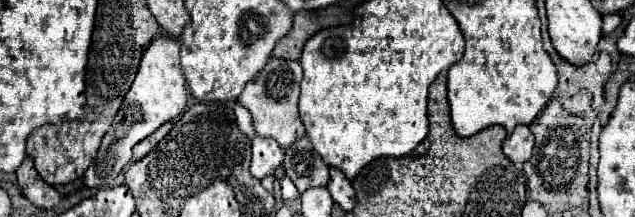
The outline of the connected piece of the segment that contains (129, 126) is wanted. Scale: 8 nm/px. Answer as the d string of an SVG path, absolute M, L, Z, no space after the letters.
M159 35L153 39L153 45L149 45L149 49L143 53L137 77L129 93L125 95L125 101L111 125L111 131L103 137L97 157L85 171L83 177L85 187L99 189L111 185L115 177L121 173L121 169L131 161L133 147L141 139L151 135L155 129L159 129L163 123L171 121L173 117L179 117L185 111L185 105L187 105L187 87L179 65L179 41L167 35Z

